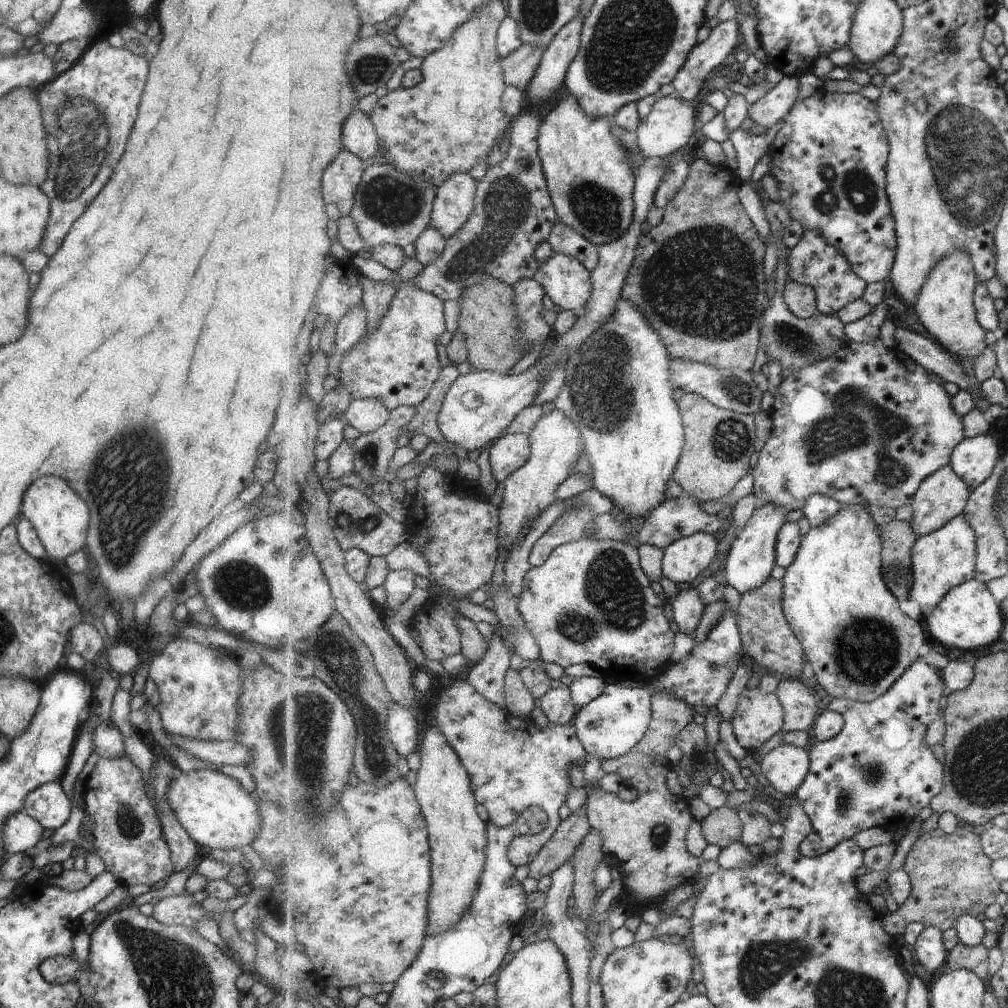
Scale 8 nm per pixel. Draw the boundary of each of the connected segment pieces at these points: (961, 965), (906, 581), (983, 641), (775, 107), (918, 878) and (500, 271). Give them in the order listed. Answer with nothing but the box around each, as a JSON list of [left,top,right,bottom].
[[947,943,990,981],[881,520,919,601],[925,579,1007,650],[749,75,799,128],[883,827,1001,938],[413,106,559,302]]

